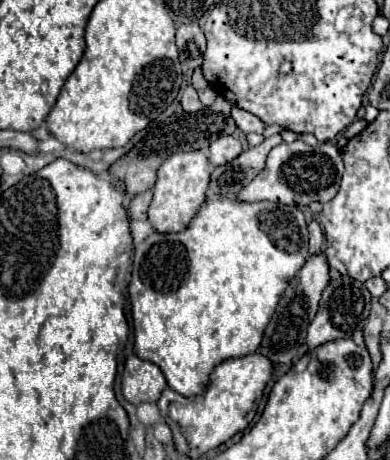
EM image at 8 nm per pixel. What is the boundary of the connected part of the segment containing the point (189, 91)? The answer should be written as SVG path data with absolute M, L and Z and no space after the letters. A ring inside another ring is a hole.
M190 84L186 86L180 104L182 104L182 108L184 108L186 112L196 112L196 110L202 108L202 104L200 104L200 100L198 100L198 94L196 94L194 86L190 86Z

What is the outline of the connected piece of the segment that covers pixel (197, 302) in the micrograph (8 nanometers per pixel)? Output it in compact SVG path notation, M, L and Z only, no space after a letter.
M210 196L184 232L150 234L136 246L130 280L136 354L160 366L168 386L178 394L202 394L214 366L256 352L288 288L288 278L296 276L308 258L306 242L308 230L302 210L278 206L274 202L246 204L226 196Z

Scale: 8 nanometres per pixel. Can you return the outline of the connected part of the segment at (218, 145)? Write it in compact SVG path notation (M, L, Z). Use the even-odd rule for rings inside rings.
M220 136L210 146L210 162L214 166L222 166L226 162L232 162L242 152L242 144L234 136Z

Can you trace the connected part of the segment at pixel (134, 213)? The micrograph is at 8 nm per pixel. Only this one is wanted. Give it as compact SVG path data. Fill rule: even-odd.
M144 192L144 194L134 196L134 198L130 200L130 206L128 206L128 216L130 216L130 220L146 220L148 204L150 204L150 192Z

